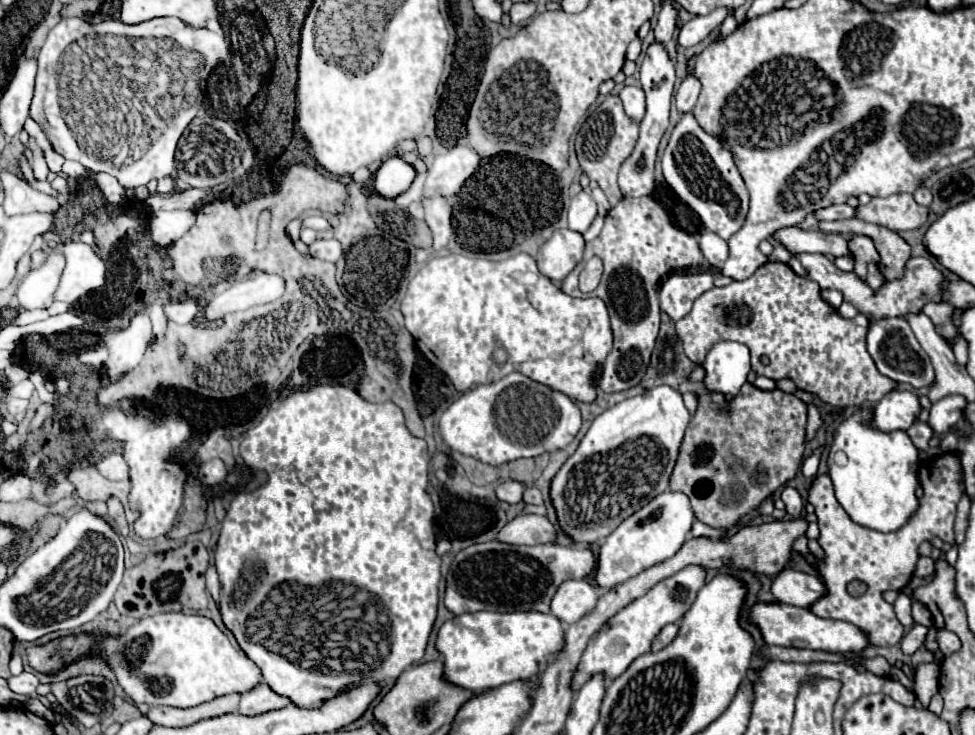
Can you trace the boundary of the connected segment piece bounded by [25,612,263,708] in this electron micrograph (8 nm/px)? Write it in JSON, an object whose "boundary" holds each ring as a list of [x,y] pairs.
{"boundary":[[[167,612],[149,618],[141,618],[137,624],[129,626],[123,636],[95,636],[89,632],[81,634],[65,634],[55,638],[47,644],[25,644],[25,660],[31,672],[51,676],[61,672],[65,666],[97,652],[103,662],[113,670],[117,684],[123,688],[123,694],[133,704],[149,704],[149,706],[175,706],[175,708],[191,708],[199,706],[207,700],[213,700],[223,694],[231,692],[247,692],[261,682],[261,670],[239,650],[235,650],[229,638],[215,626],[213,620],[197,614],[183,614],[183,612]]]}

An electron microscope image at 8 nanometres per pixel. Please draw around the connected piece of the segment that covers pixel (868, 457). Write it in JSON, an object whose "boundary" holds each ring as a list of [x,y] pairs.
{"boundary":[[[861,408],[837,426],[827,468],[835,496],[853,522],[877,532],[895,532],[919,504],[915,496],[919,452],[907,432],[881,432],[871,426],[871,418],[871,408]]]}

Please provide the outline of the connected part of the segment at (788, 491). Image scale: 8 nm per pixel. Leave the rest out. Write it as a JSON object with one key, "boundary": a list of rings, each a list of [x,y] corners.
{"boundary":[[[785,486],[785,488],[781,490],[781,500],[785,502],[785,506],[787,506],[787,514],[789,514],[789,516],[793,516],[793,518],[799,518],[799,516],[801,516],[803,500],[801,500],[801,496],[799,496],[797,490]]]}

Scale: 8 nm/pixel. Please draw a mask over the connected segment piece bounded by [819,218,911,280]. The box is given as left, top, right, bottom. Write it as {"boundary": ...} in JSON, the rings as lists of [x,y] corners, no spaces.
{"boundary":[[[859,218],[851,220],[837,220],[837,222],[819,222],[819,228],[823,232],[835,232],[835,234],[861,234],[873,240],[877,252],[879,252],[879,270],[889,280],[889,276],[899,276],[899,270],[903,270],[905,260],[911,256],[911,246],[893,230],[877,224],[863,222]]]}

